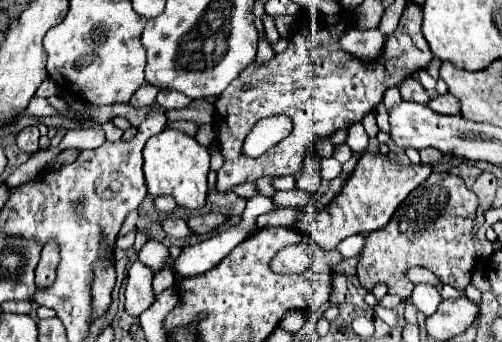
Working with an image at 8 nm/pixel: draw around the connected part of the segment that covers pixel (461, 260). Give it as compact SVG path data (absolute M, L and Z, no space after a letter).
M432 173L422 187L416 187L406 197L406 203L398 207L386 227L366 237L364 253L358 259L358 281L368 291L372 291L374 285L384 283L390 295L406 299L414 289L406 277L406 269L420 265L430 269L440 283L464 291L470 281L470 269L476 265L472 241L476 207L478 197L466 187L462 177L452 173Z

